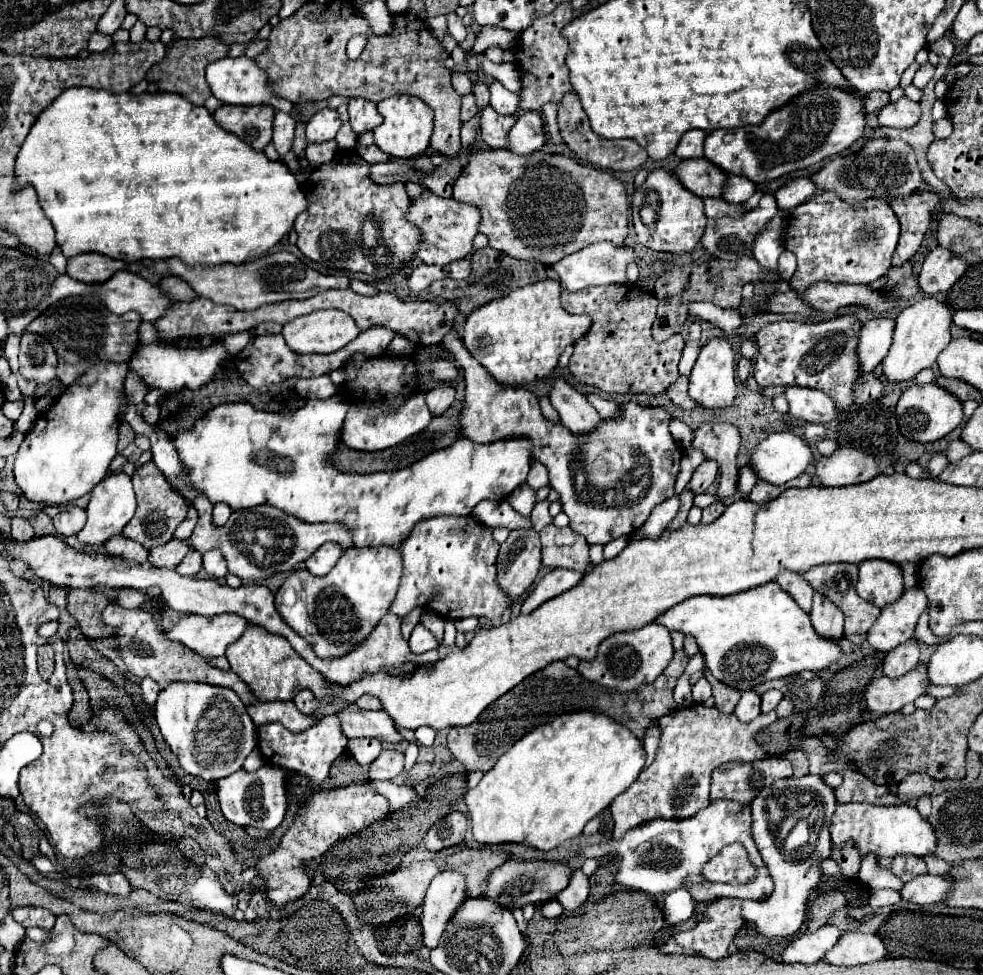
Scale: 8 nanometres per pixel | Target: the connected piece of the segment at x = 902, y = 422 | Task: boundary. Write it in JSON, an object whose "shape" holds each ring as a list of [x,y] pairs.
{"shape":[[[927,383],[927,385],[911,385],[903,391],[899,403],[897,403],[897,421],[899,429],[905,437],[919,441],[919,443],[931,443],[947,433],[951,433],[955,427],[963,421],[963,403],[957,401],[957,397],[945,393],[939,385]]]}

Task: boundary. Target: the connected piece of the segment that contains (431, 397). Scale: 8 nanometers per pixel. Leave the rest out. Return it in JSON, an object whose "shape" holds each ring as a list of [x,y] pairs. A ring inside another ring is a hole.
{"shape":[[[447,383],[437,385],[427,393],[427,405],[433,415],[443,415],[455,401],[455,389]]]}

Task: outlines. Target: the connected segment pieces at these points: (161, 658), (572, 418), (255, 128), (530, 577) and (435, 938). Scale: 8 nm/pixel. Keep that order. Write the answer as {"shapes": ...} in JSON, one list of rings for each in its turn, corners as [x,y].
{"shapes":[[[[115,601],[109,603],[103,611],[103,621],[107,625],[111,625],[117,631],[117,641],[119,641],[119,651],[123,655],[125,667],[137,675],[137,677],[151,677],[159,683],[159,687],[163,689],[167,683],[171,681],[201,681],[201,683],[209,683],[209,685],[219,685],[219,687],[229,687],[233,689],[239,699],[245,705],[251,705],[257,701],[257,697],[253,695],[253,691],[237,677],[237,673],[233,671],[223,671],[217,667],[211,667],[205,663],[205,659],[201,659],[197,653],[193,653],[189,647],[177,643],[177,641],[169,641],[165,637],[163,631],[159,631],[159,627],[153,621],[153,615],[143,611],[143,609],[125,609],[123,605],[117,605]]],[[[567,347],[563,355],[559,357],[559,365],[551,377],[551,405],[559,413],[559,419],[565,427],[569,427],[573,433],[587,433],[601,421],[599,413],[587,403],[587,399],[567,383],[567,379],[561,375],[561,369],[567,367],[569,357],[573,353],[573,347]]],[[[221,105],[213,113],[213,117],[225,131],[235,133],[257,151],[263,151],[265,145],[271,141],[275,117],[275,109],[271,105]]],[[[535,529],[511,531],[499,549],[497,581],[517,601],[535,581],[541,569],[541,541]]],[[[443,871],[431,881],[423,901],[423,915],[421,915],[423,943],[429,949],[439,945],[447,921],[457,911],[463,899],[465,899],[465,877],[461,877],[461,873]]]]}

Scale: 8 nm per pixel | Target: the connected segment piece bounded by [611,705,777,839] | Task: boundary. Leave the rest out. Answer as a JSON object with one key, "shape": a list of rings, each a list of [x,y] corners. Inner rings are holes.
{"shape":[[[691,705],[675,709],[669,715],[661,717],[663,727],[661,747],[655,761],[641,771],[637,781],[617,795],[611,803],[613,817],[613,839],[621,839],[629,829],[653,821],[653,819],[685,819],[693,817],[705,805],[709,805],[709,785],[711,773],[723,763],[739,759],[763,759],[765,751],[757,745],[755,735],[777,721],[775,713],[761,713],[751,723],[741,723],[733,713],[721,713],[715,705]]]}

